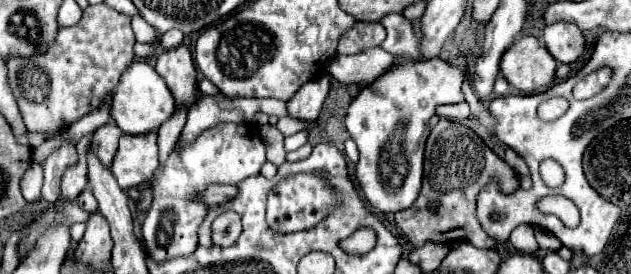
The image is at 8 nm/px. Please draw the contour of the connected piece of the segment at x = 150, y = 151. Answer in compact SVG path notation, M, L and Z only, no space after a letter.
M157 133L121 135L119 149L115 153L111 171L121 189L135 187L153 177L157 171Z

